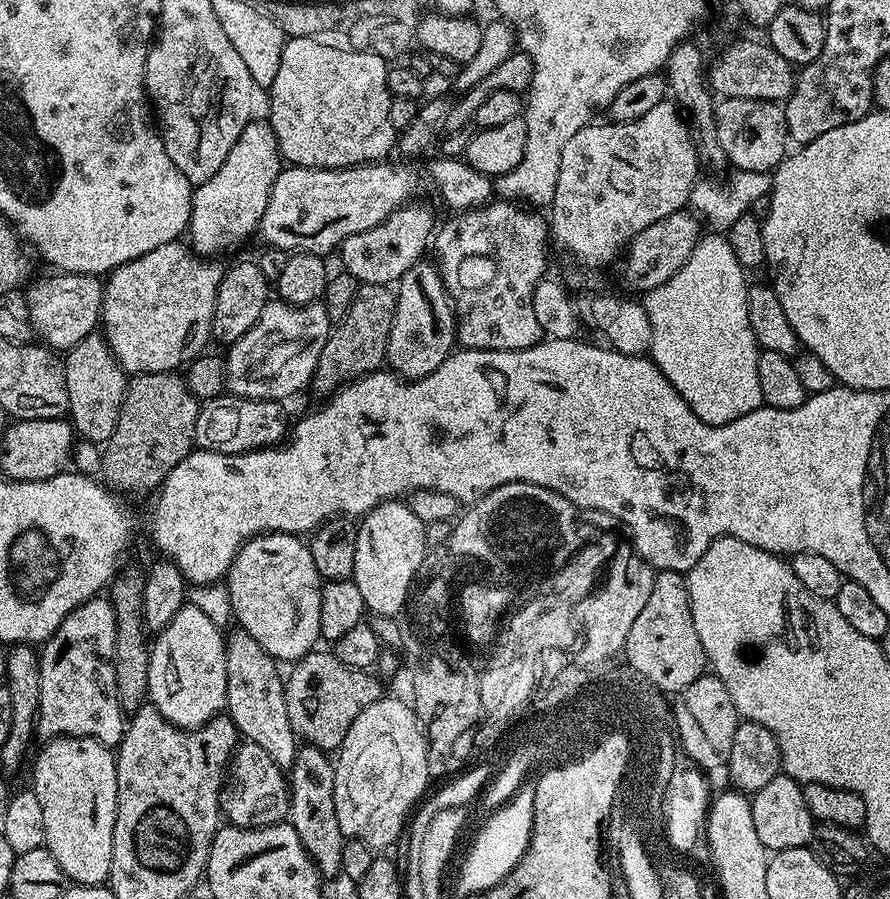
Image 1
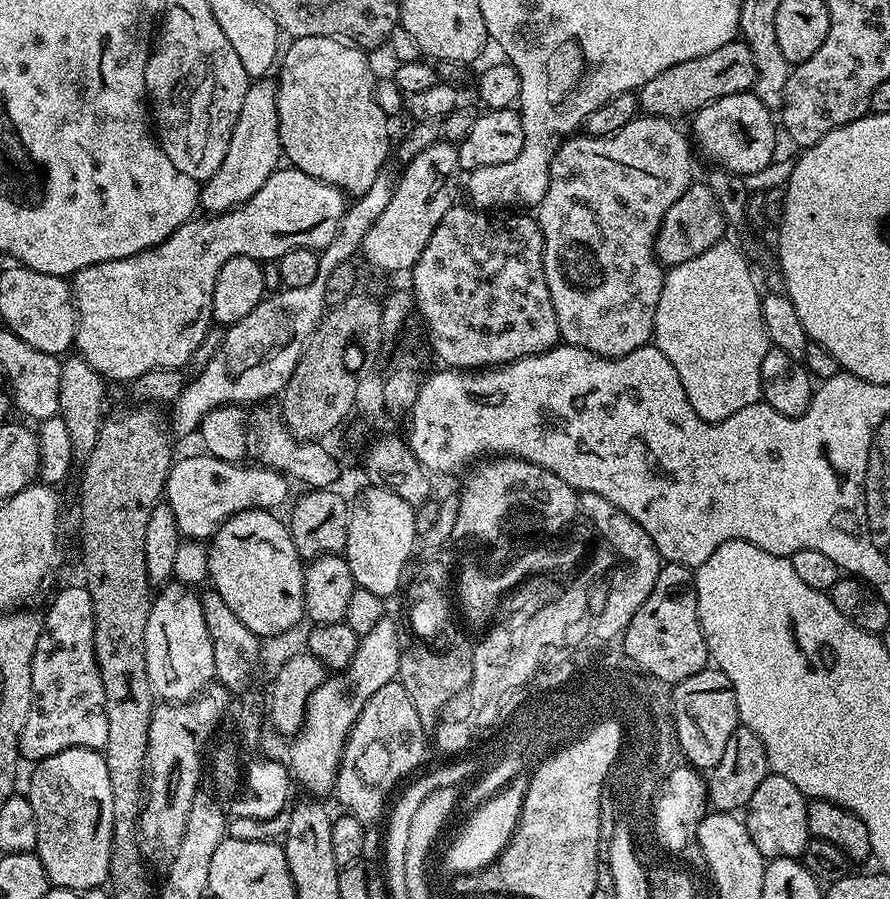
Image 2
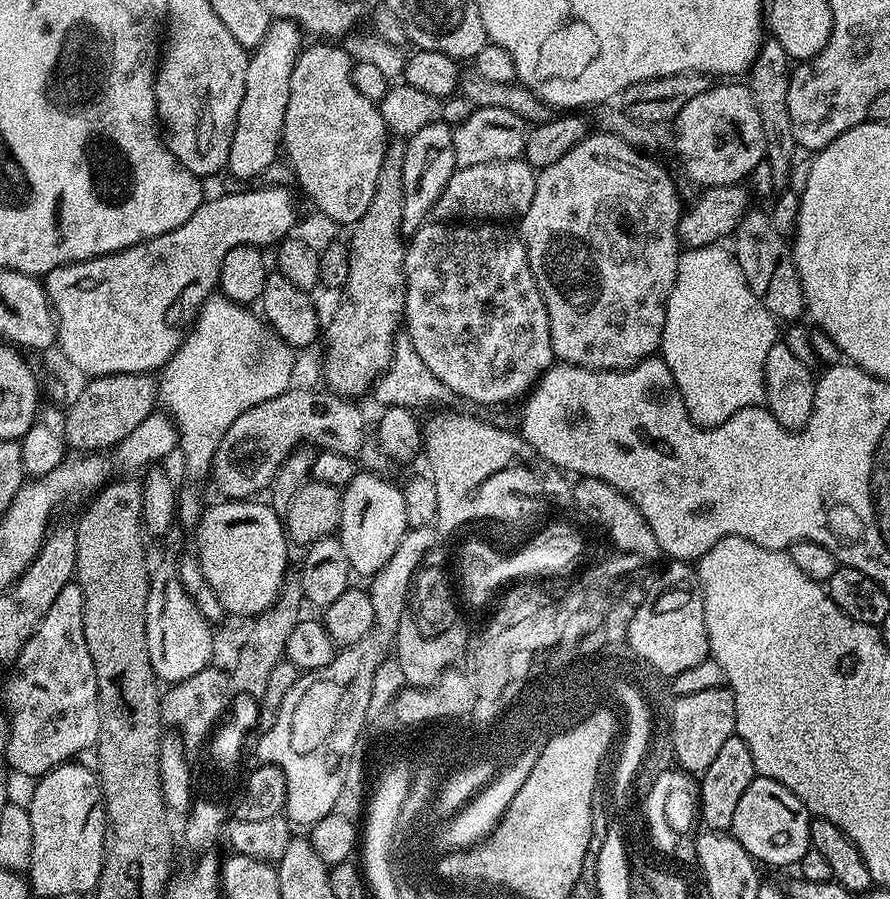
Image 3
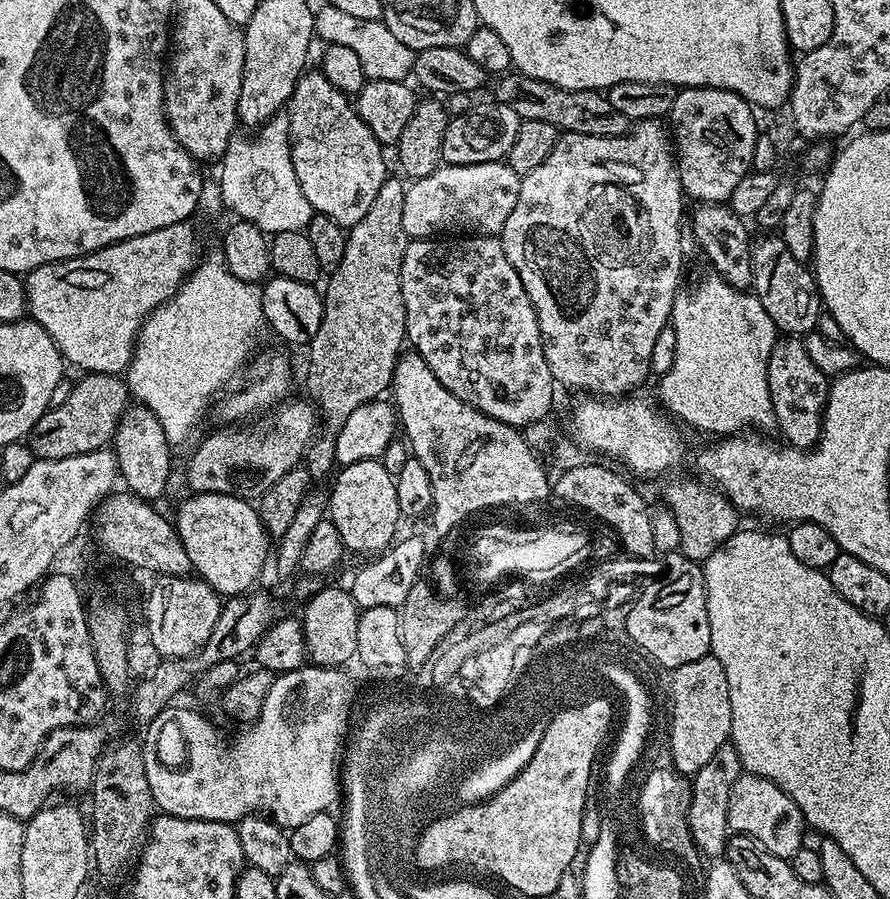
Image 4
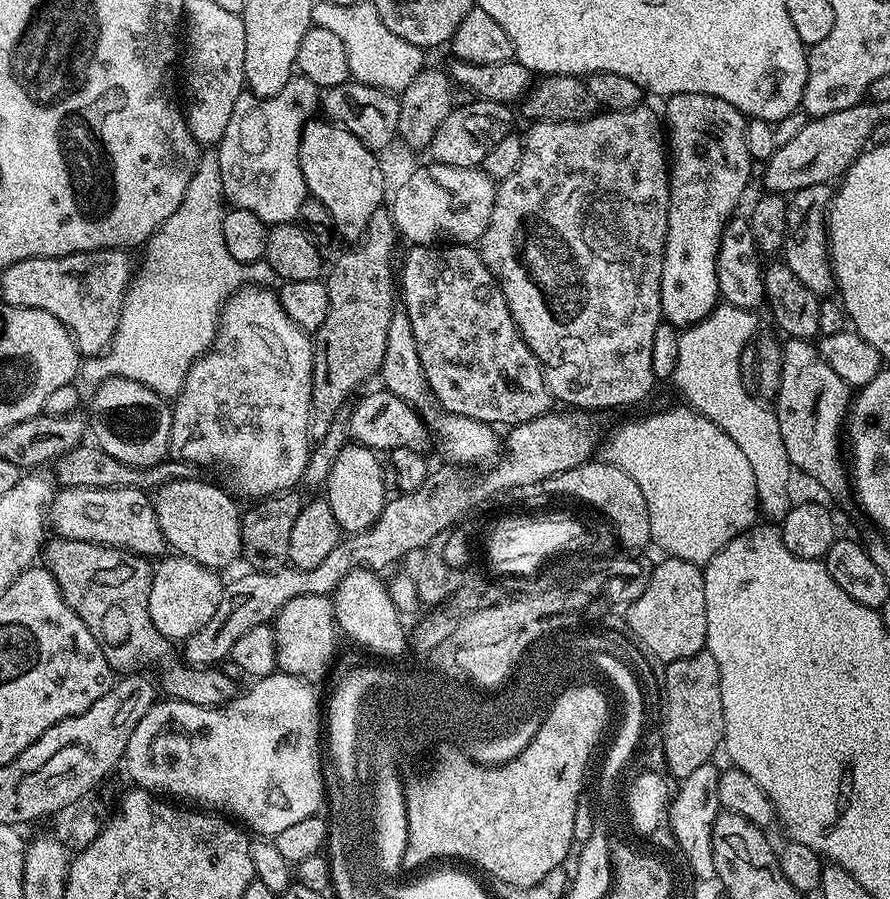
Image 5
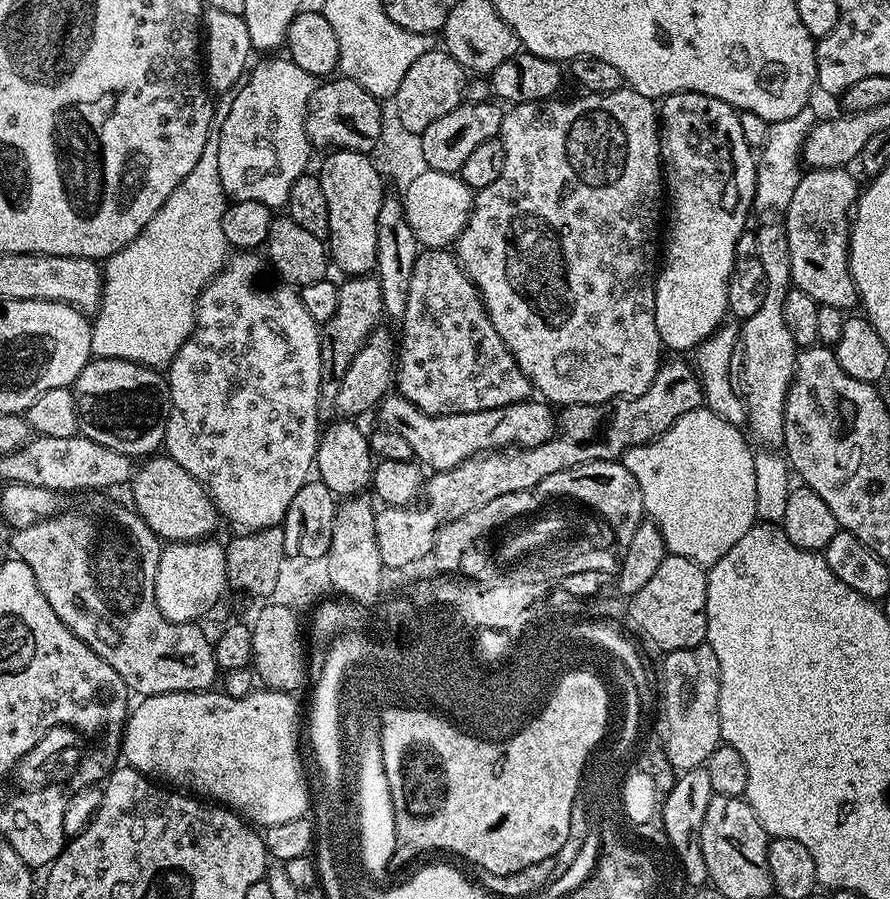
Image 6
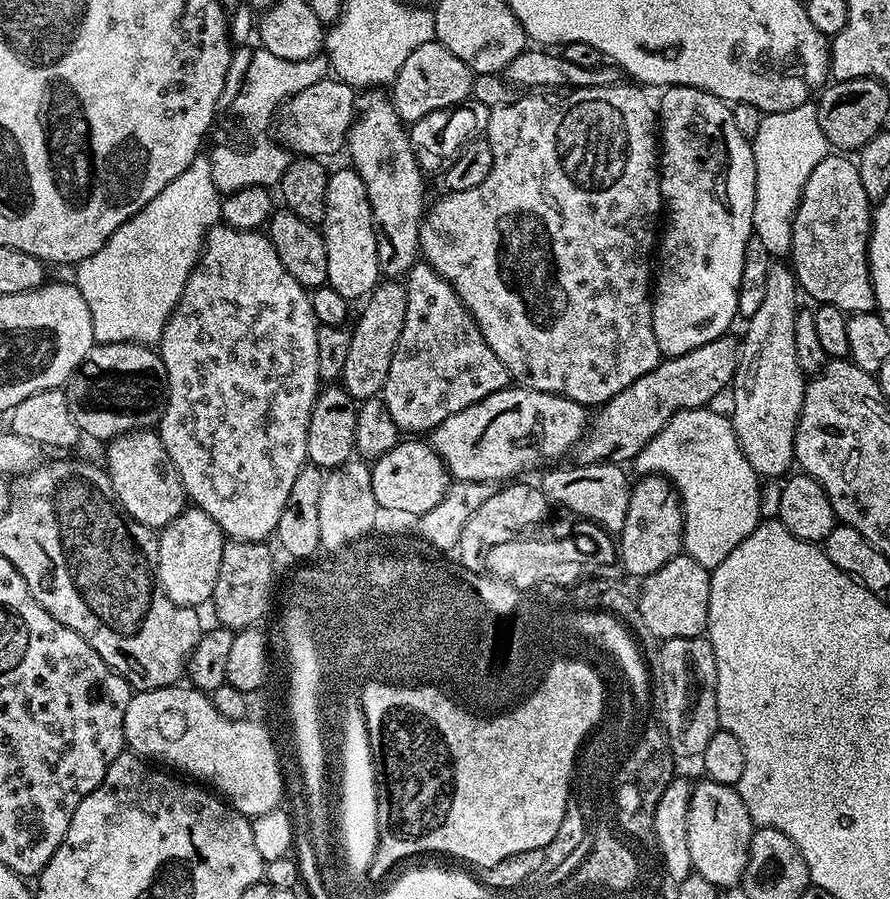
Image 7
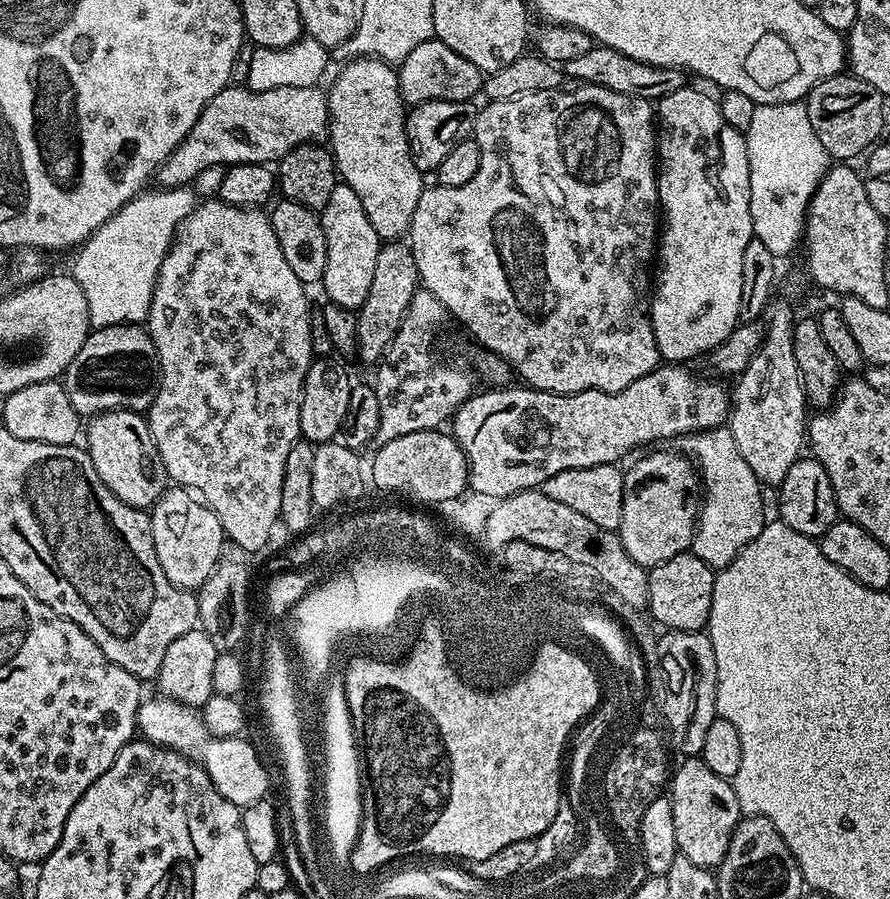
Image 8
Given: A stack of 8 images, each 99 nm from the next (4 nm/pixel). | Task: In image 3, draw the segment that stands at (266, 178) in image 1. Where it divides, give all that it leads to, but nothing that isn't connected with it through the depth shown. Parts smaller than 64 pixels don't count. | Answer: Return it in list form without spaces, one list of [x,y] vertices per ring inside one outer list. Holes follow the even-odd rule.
[[[273,19],[266,30],[266,38],[257,48],[251,49],[246,66],[246,90],[242,94],[242,106],[238,106],[238,118],[234,126],[234,138],[230,142],[227,171],[240,180],[252,180],[260,176],[282,152],[286,102],[290,102],[290,74],[294,74],[294,62],[300,57],[301,29],[291,20]]]

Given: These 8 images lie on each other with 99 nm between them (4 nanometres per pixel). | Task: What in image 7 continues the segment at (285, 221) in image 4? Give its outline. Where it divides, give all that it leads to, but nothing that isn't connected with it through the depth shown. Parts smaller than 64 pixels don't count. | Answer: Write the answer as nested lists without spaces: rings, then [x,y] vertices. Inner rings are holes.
[[[255,49],[245,72],[244,80],[234,98],[234,112],[240,118],[240,126],[248,135],[248,148],[244,146],[222,146],[212,160],[211,174],[216,189],[221,195],[228,195],[245,189],[246,186],[279,185],[291,155],[280,142],[270,136],[270,124],[274,122],[279,108],[296,93],[300,93],[315,82],[327,79],[330,69],[327,55],[321,54],[302,62],[290,62],[277,58],[270,51]]]

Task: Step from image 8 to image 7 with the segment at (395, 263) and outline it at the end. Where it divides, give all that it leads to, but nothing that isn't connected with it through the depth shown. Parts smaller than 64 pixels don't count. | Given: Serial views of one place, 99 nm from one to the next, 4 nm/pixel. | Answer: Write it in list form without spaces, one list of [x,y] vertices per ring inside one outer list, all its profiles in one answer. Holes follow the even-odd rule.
[[[388,278],[377,284],[372,295],[363,305],[364,313],[350,328],[350,346],[346,350],[346,362],[340,371],[340,380],[353,400],[363,402],[371,396],[380,396],[384,391],[386,374],[390,370],[390,358],[394,358],[394,346],[402,334],[402,322],[406,318],[407,287]]]

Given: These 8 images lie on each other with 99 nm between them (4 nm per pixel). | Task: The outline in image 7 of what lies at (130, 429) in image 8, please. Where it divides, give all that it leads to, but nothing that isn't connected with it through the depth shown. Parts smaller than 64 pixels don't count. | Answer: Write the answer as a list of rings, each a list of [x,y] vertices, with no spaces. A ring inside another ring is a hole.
[[[152,430],[127,432],[107,441],[108,464],[106,471],[114,486],[114,494],[118,502],[138,522],[148,528],[159,530],[165,528],[186,507],[186,493],[182,486],[182,478],[170,462],[166,454],[166,446],[162,446],[159,435]]]

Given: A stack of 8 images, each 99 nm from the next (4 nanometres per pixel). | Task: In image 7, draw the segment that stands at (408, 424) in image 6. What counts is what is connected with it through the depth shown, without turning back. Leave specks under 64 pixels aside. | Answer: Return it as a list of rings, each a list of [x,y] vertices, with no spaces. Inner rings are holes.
[[[509,386],[490,394],[490,398],[482,398],[482,402],[474,402],[474,406],[466,406],[466,410],[458,410],[458,414],[450,414],[446,422],[432,429],[430,443],[453,481],[469,480],[495,485],[497,482],[515,481],[523,477],[520,475],[530,471],[531,468],[543,469],[544,460],[563,461],[560,459],[567,452],[569,455],[584,439],[589,423],[590,412],[583,404],[542,390]]]

